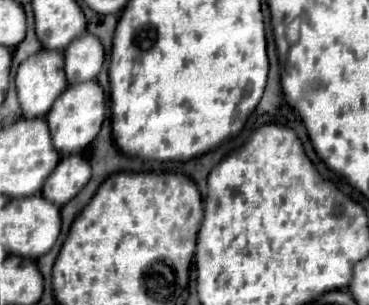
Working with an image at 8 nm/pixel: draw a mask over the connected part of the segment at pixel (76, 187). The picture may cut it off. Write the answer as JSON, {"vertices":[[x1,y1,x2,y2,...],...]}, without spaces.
{"vertices":[[73,154,61,158,59,166,55,168,55,174,47,178,41,194,55,206,63,206,69,200,73,200,87,186,89,180,91,180,89,162,81,154]]}

